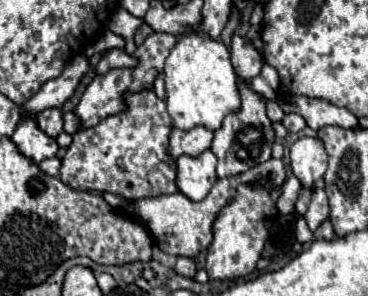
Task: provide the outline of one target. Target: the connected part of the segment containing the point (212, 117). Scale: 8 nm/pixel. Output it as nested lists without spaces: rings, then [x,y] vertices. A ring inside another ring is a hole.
[[[206,33],[182,35],[164,61],[164,75],[168,113],[178,129],[204,125],[210,131],[216,131],[222,125],[224,115],[240,107],[240,95],[236,89],[238,77],[230,63],[230,53],[222,41],[216,41]]]

